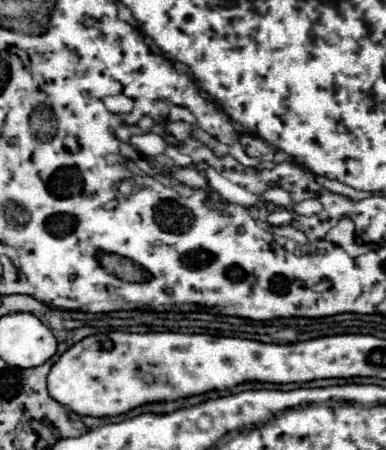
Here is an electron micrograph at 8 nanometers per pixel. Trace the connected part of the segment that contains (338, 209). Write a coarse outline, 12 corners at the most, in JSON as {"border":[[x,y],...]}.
{"border":[[320,189],[318,197],[324,201],[328,229],[342,217],[354,219],[354,209],[348,199]]}

